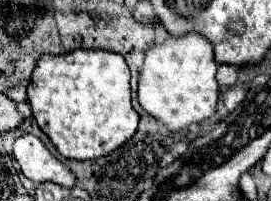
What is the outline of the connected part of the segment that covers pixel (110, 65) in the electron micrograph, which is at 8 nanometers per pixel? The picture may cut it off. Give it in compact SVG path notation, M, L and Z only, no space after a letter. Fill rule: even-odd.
M104 49L42 55L28 85L28 103L38 127L50 137L58 153L78 161L112 153L136 133L140 121L130 101L128 65L118 53Z

